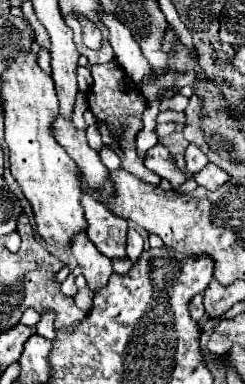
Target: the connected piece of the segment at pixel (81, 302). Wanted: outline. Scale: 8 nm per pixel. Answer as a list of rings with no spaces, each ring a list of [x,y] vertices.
[[[86,286],[86,288],[78,290],[78,294],[74,296],[74,302],[80,310],[90,310],[92,308],[92,298],[94,298],[94,292],[90,292],[88,286]]]

